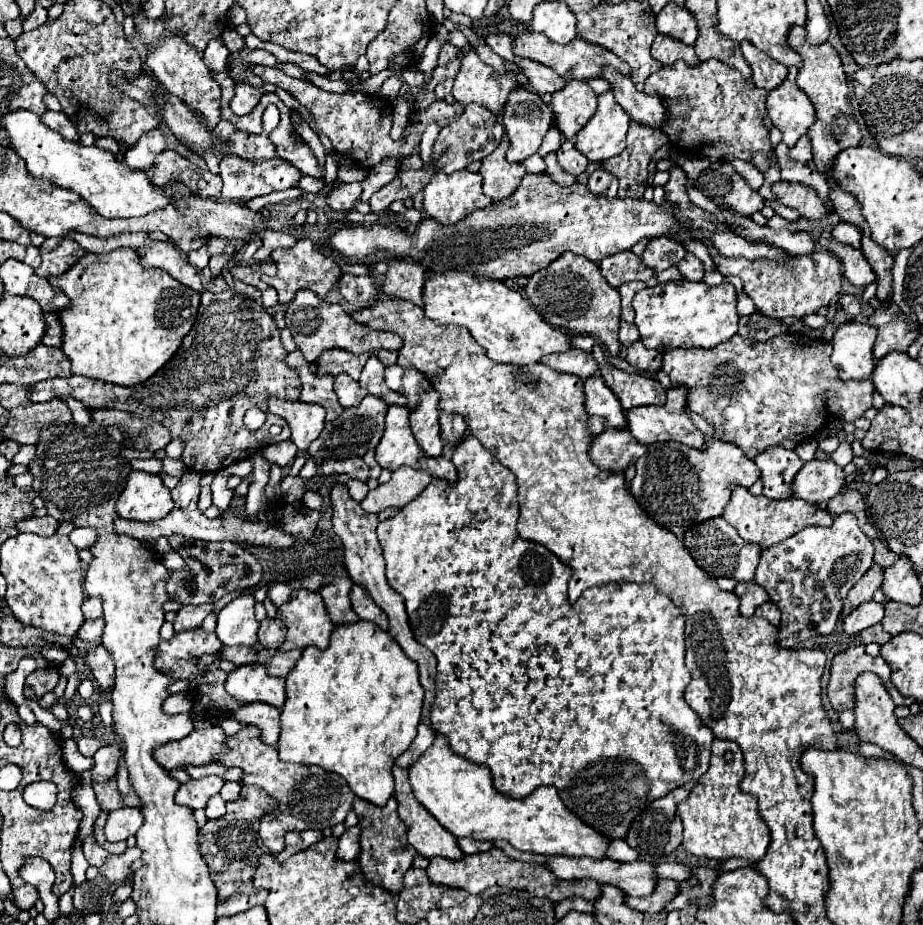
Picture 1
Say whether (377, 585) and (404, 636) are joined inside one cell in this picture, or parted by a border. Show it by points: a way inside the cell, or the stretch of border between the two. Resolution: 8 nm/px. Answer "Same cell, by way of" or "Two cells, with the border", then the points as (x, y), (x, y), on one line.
Same cell, by way of (396, 610)

